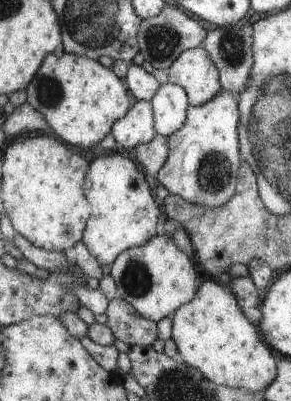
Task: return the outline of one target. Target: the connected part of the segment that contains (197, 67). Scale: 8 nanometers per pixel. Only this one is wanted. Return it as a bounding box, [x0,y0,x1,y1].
[167,46,222,106]

